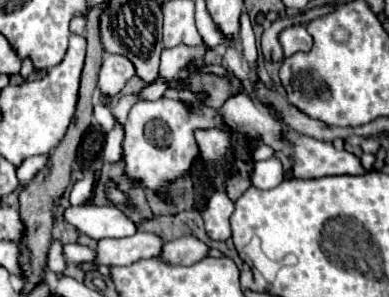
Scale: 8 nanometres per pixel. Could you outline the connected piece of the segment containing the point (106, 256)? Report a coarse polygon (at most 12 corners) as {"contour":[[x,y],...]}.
{"contour":[[151,233],[123,239],[99,239],[95,259],[99,265],[131,265],[159,253],[163,241]]}

